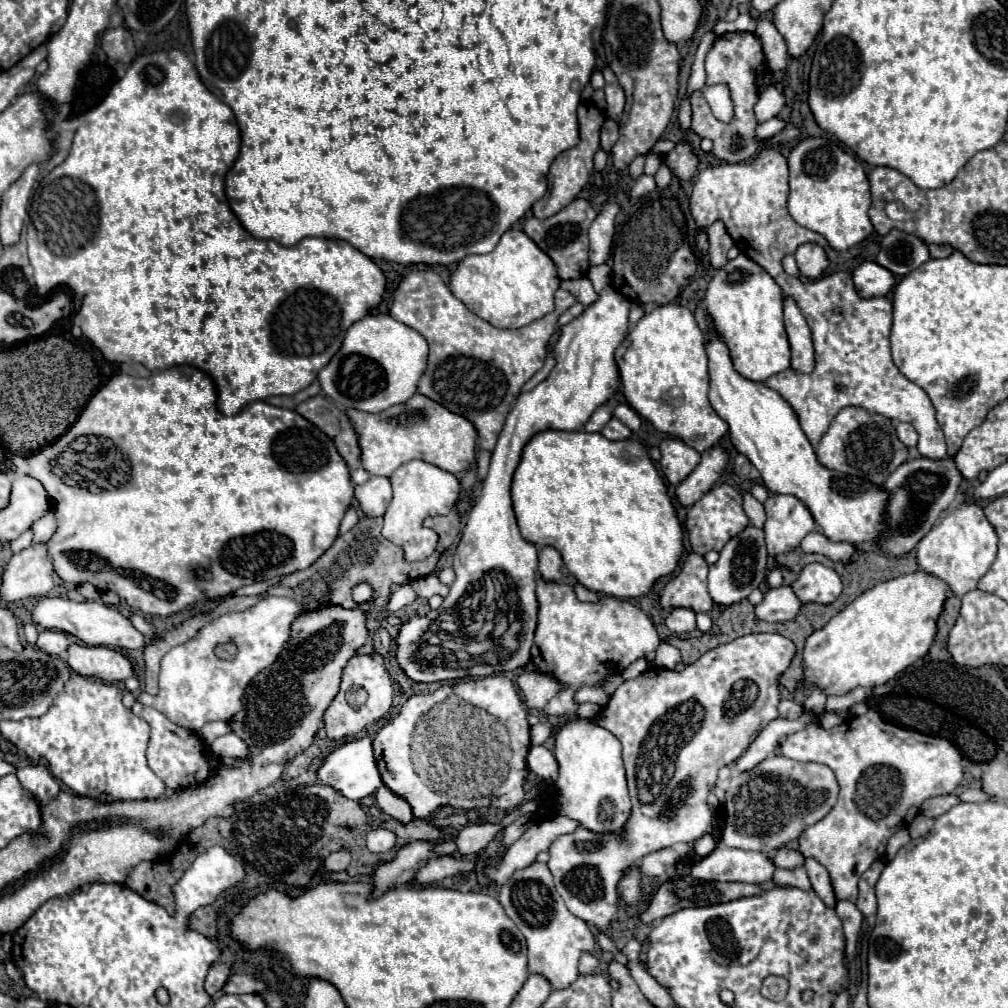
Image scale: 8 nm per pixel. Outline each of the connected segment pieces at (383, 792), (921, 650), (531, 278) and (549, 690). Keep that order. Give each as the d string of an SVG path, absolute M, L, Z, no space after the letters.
M381 786L381 788L375 792L375 802L377 802L377 806L379 806L387 816L395 818L395 820L401 822L401 824L409 824L409 822L413 820L411 806L409 806L403 798L395 796L395 794L393 794L389 788L385 788L385 786Z
M917 570L911 574L897 576L893 580L881 582L871 590L863 592L857 600L853 600L843 612L829 620L829 624L817 632L813 632L805 642L805 678L809 682L819 684L827 694L843 694L857 686L879 686L887 680L895 678L915 660L925 656L937 634L937 620L945 608L945 600L953 596L951 588L937 576L927 574L925 570Z
M507 230L493 252L471 254L459 262L451 274L449 288L473 314L495 328L523 328L555 310L555 292L559 290L555 262L537 248L523 230Z
M525 668L517 676L517 688L523 694L527 708L543 710L545 704L555 696L555 692L559 692L561 684L557 680L551 680L551 676L547 674Z

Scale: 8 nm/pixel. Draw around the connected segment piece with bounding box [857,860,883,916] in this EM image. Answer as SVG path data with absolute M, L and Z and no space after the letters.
M877 860L873 862L873 866L861 876L859 880L859 900L857 900L857 908L869 916L869 914L875 914L877 912L877 898L875 898L875 884L881 876L881 870L883 870L883 862Z

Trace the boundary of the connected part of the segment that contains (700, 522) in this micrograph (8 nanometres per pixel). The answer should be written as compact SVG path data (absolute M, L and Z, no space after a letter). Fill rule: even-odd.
M721 484L713 490L709 490L699 502L695 502L689 512L687 512L687 520L685 526L689 530L689 542L693 552L697 554L707 554L709 550L721 550L733 536L737 536L739 532L743 532L749 526L749 518L743 512L743 496L737 488L729 486L729 484Z

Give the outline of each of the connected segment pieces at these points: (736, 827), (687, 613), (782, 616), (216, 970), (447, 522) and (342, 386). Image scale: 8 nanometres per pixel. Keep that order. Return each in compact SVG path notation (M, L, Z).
M771 756L751 772L733 774L725 798L727 822L721 842L743 850L779 850L791 840L797 840L807 826L825 818L835 806L837 794L839 784L831 768L813 762L797 762L785 756Z
M673 608L665 618L665 626L675 634L687 634L695 630L695 612L689 608Z
M785 584L771 588L765 594L763 602L755 606L755 614L765 622L785 622L785 620L793 620L801 606L803 602L793 592L791 584Z
M215 964L215 966L211 966L211 970L209 970L207 978L205 978L207 994L209 994L209 996L213 996L215 992L219 992L219 990L223 988L223 984L227 982L229 974L231 974L231 970L229 970L229 966L227 966L227 964Z
M457 504L451 508L449 516L433 516L433 518L427 518L423 524L427 528L433 528L437 534L439 534L439 546L447 548L455 542L455 538L459 536L461 532L461 514L457 510Z
M371 314L355 322L343 340L341 350L319 372L323 392L339 406L379 414L389 406L407 402L427 368L427 342L413 328L385 314Z

